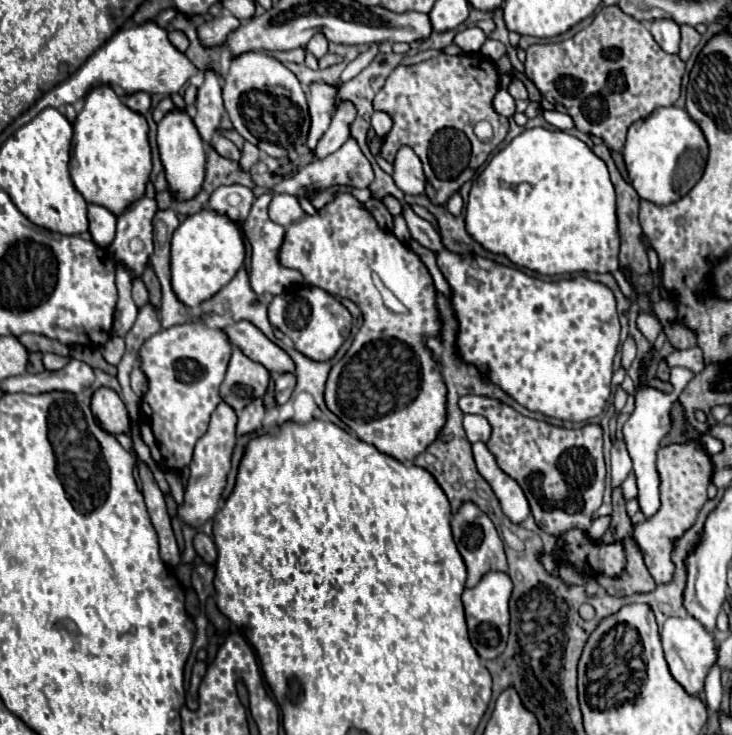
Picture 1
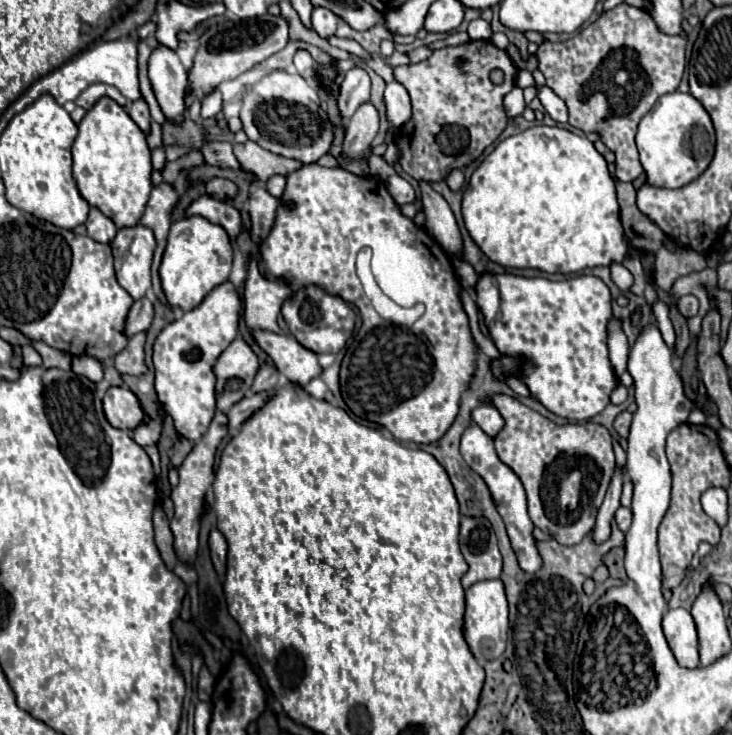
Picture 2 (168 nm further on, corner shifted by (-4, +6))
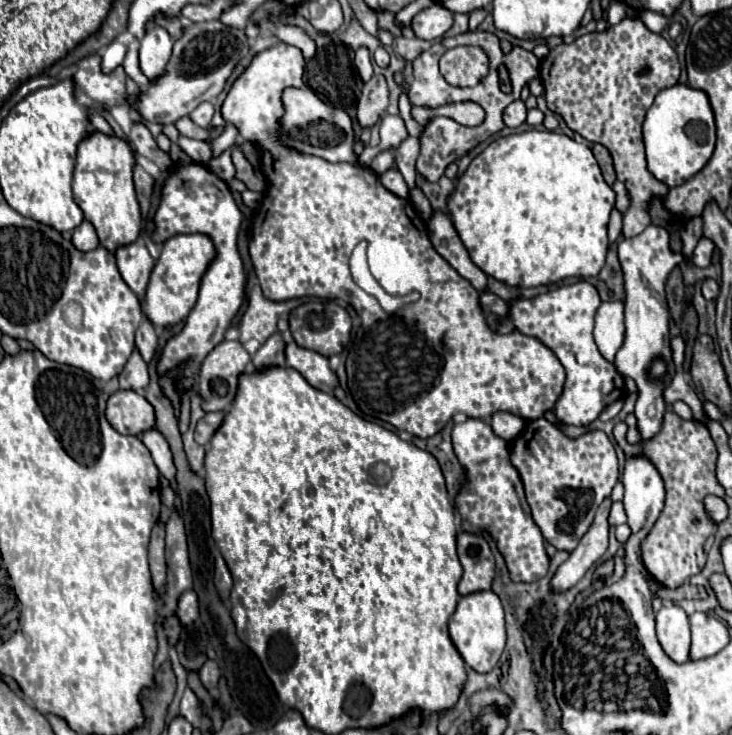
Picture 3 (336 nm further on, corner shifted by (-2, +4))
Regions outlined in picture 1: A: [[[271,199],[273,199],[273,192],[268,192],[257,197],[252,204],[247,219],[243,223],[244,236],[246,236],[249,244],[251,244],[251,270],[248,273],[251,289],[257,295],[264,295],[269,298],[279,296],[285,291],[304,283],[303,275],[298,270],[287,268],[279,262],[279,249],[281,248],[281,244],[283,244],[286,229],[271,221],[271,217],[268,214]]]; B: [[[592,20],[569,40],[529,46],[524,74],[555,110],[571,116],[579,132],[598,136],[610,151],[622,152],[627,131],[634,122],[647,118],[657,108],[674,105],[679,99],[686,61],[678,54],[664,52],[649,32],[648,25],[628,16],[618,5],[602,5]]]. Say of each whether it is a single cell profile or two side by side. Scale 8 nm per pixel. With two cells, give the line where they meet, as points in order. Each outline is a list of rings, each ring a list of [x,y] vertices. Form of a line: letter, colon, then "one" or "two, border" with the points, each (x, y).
A: one
B: one

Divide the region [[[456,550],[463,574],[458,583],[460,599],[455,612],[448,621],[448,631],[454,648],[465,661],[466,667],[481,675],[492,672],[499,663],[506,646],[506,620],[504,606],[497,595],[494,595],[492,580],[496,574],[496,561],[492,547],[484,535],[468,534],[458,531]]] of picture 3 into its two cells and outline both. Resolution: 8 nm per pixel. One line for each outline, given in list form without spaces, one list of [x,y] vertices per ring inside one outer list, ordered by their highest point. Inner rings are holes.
[[[459,530],[456,550],[463,567],[458,583],[460,597],[491,589],[496,574],[496,561],[486,537]]]
[[[491,589],[460,597],[448,621],[448,631],[466,667],[481,675],[492,672],[506,646],[506,620],[501,600]]]

